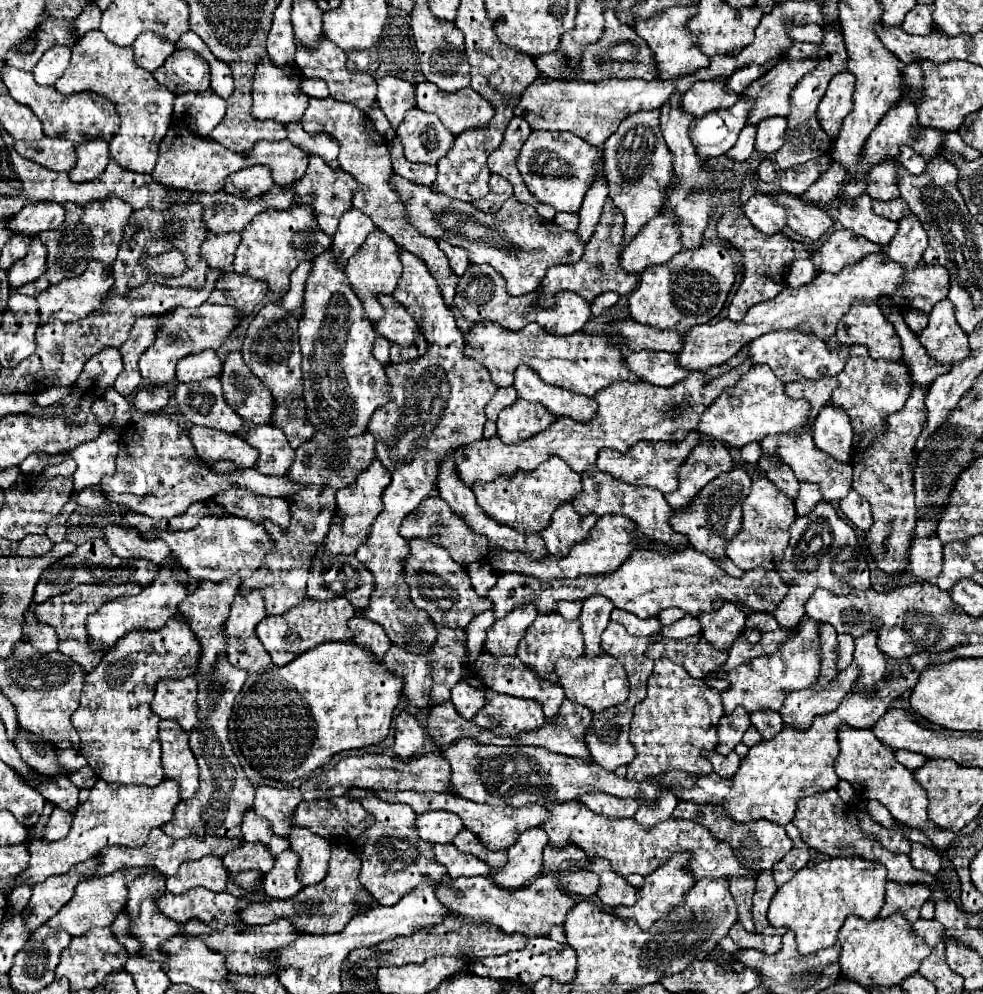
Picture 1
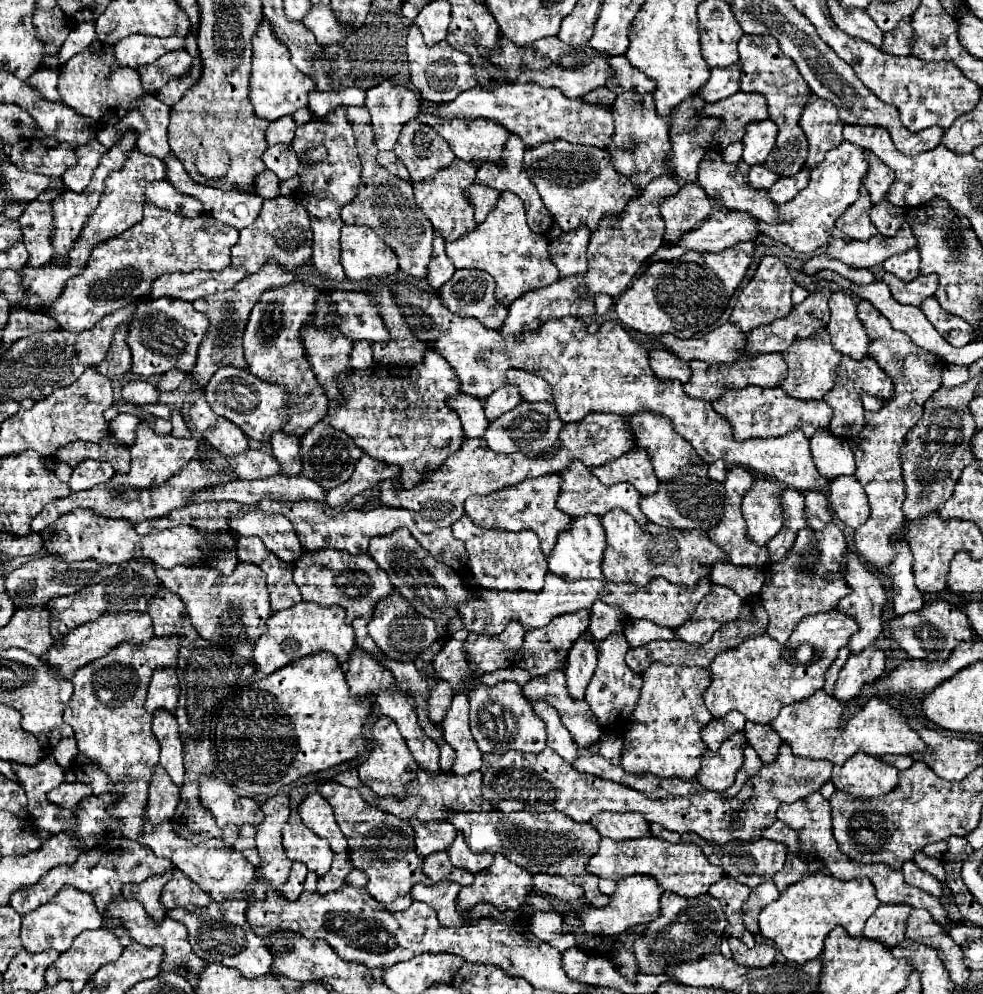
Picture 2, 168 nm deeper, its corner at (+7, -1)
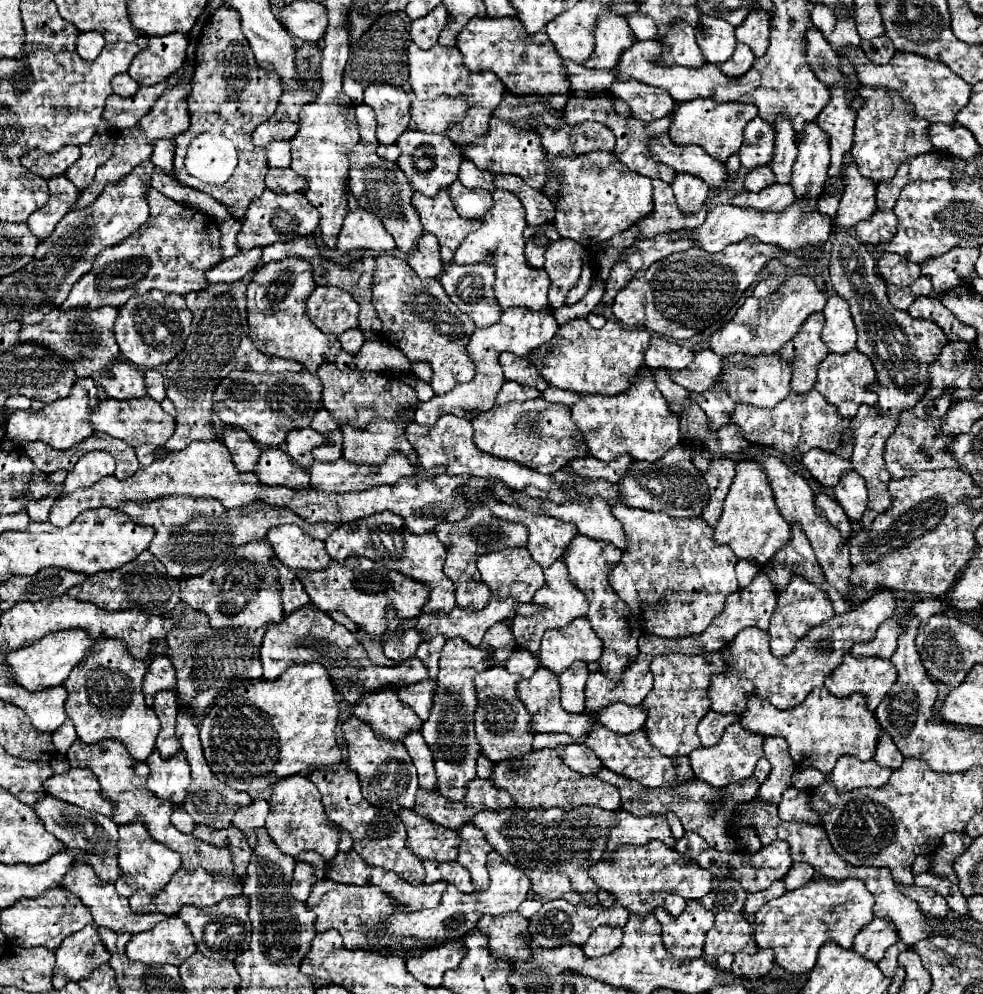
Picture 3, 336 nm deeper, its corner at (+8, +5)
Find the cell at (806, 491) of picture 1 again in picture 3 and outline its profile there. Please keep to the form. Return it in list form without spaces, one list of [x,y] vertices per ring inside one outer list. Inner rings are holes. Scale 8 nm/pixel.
[[[816,495],[816,505],[822,509],[822,513],[828,517],[828,521],[840,531],[840,535],[848,539],[852,527],[850,527],[850,521],[848,521],[844,509],[828,495]]]

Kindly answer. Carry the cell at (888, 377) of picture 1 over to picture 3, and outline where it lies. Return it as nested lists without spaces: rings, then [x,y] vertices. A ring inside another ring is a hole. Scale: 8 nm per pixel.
[[[850,351],[844,355],[836,355],[836,353],[828,353],[828,357],[818,365],[818,377],[816,377],[816,385],[814,389],[820,391],[824,395],[824,399],[832,405],[836,405],[838,413],[842,417],[854,417],[858,407],[862,403],[866,405],[876,405],[878,396],[876,393],[867,390],[866,387],[876,379],[874,377],[874,365],[868,357],[864,357],[860,351]]]

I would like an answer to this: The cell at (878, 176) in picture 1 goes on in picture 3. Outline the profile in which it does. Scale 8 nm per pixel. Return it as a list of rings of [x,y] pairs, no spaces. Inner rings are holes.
[[[860,85],[858,93],[864,103],[858,109],[852,157],[864,177],[872,179],[874,183],[890,181],[902,163],[922,153],[934,151],[932,141],[926,137],[928,135],[926,129],[930,127],[930,123],[924,119],[918,119],[914,115],[912,105],[904,101],[896,91],[886,89],[886,87]]]

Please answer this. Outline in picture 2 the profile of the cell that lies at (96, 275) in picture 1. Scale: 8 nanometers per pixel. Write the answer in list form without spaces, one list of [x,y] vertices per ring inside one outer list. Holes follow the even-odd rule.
[[[144,203],[141,223],[127,229],[119,237],[99,243],[87,265],[77,277],[65,283],[61,295],[43,311],[53,317],[61,329],[85,331],[95,327],[105,315],[127,307],[133,299],[149,295],[151,281],[163,273],[189,273],[195,269],[221,271],[229,265],[231,247],[239,239],[239,231],[207,213],[197,219],[175,215],[151,203]]]

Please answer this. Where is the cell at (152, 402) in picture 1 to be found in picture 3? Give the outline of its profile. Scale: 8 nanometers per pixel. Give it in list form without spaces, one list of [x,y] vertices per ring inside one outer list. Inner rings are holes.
[[[112,363],[106,367],[106,371],[100,377],[98,383],[108,397],[112,399],[134,399],[146,395],[146,385],[144,385],[144,371],[130,363]]]

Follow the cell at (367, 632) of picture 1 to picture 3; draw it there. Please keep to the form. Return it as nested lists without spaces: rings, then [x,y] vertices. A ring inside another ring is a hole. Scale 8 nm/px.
[[[382,689],[380,693],[362,697],[362,701],[352,707],[352,715],[368,723],[372,731],[386,741],[404,741],[408,733],[420,731],[422,727],[416,713],[400,705],[396,689]]]

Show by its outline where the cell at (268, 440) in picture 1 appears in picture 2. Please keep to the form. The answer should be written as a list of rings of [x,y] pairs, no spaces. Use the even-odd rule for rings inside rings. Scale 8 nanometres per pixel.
[[[275,431],[269,441],[271,455],[279,461],[283,475],[297,475],[301,471],[299,461],[299,437],[291,437],[283,431]]]

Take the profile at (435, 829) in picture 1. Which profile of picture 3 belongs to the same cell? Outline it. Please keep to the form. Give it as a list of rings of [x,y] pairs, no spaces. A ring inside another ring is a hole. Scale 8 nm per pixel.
[[[400,809],[398,817],[406,827],[406,847],[424,859],[436,861],[456,861],[460,835],[452,833],[452,829],[444,829],[442,825],[434,823],[428,817],[418,815],[414,809]]]

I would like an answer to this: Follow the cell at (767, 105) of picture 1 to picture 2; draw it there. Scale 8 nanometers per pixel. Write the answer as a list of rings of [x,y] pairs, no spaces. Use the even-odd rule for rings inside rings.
[[[737,91],[735,95],[721,99],[721,103],[705,105],[703,115],[715,115],[723,119],[723,129],[717,131],[713,139],[713,147],[717,151],[723,151],[729,143],[741,141],[747,123],[763,121],[769,117],[765,95],[745,91]]]

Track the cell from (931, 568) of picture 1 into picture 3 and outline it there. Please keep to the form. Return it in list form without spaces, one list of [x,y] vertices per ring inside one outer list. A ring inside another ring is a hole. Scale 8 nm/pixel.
[[[922,397],[922,401],[918,401],[916,407],[906,409],[898,415],[898,425],[884,445],[884,461],[892,479],[902,479],[906,475],[918,473],[920,469],[944,469],[944,467],[958,469],[956,461],[952,461],[952,457],[948,457],[946,451],[946,447],[952,443],[954,437],[940,435],[940,421],[946,409],[950,409],[952,399],[950,397],[940,399],[942,401],[928,401],[926,397]]]

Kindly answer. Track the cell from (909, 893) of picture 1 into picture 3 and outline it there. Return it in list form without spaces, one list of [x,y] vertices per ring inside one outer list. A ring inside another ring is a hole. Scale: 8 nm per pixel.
[[[874,919],[854,939],[854,951],[864,959],[878,963],[886,949],[898,939],[896,927],[888,919]]]

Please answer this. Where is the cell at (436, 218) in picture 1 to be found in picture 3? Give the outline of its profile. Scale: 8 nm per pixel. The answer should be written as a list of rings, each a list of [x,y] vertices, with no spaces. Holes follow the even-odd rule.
[[[498,189],[492,193],[494,207],[484,215],[484,221],[478,231],[470,233],[462,245],[456,251],[454,263],[464,265],[464,263],[490,263],[496,267],[496,299],[502,309],[508,307],[524,307],[530,311],[542,311],[548,307],[548,275],[544,269],[532,269],[526,265],[524,257],[524,229],[526,229],[526,213],[520,203],[520,199],[508,191]]]

